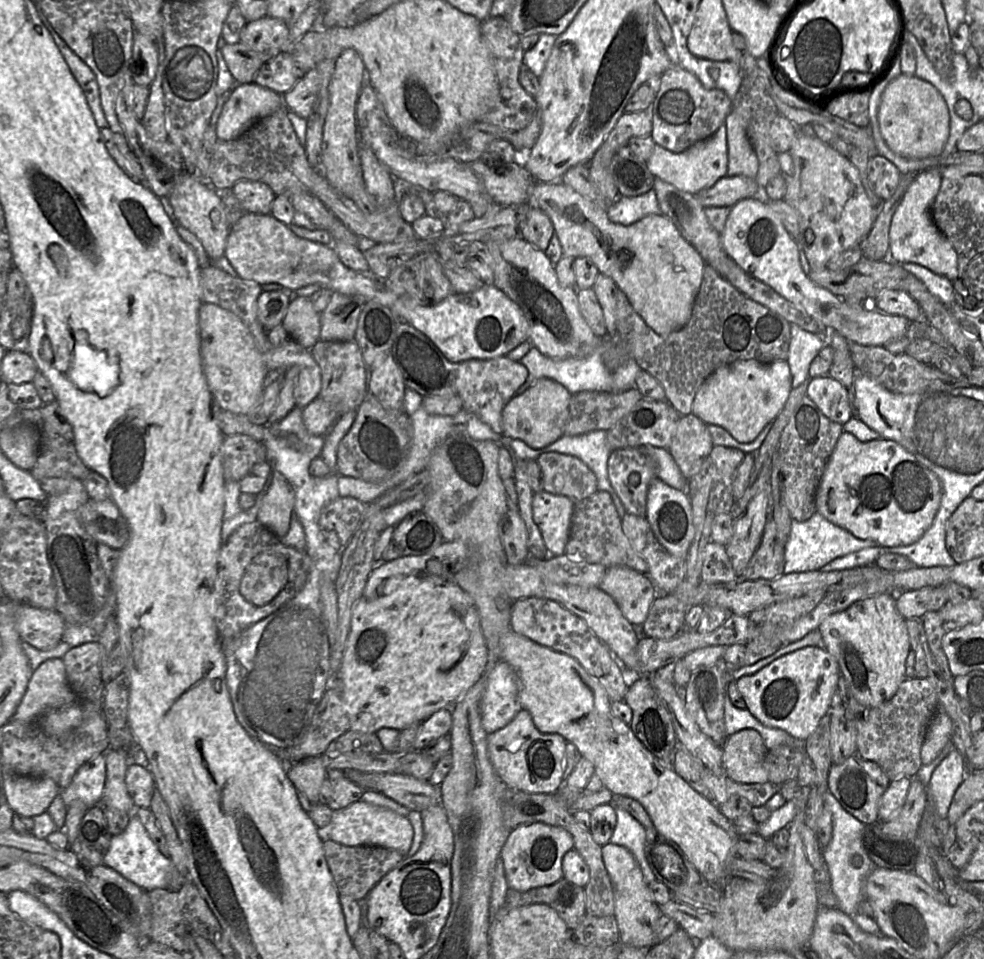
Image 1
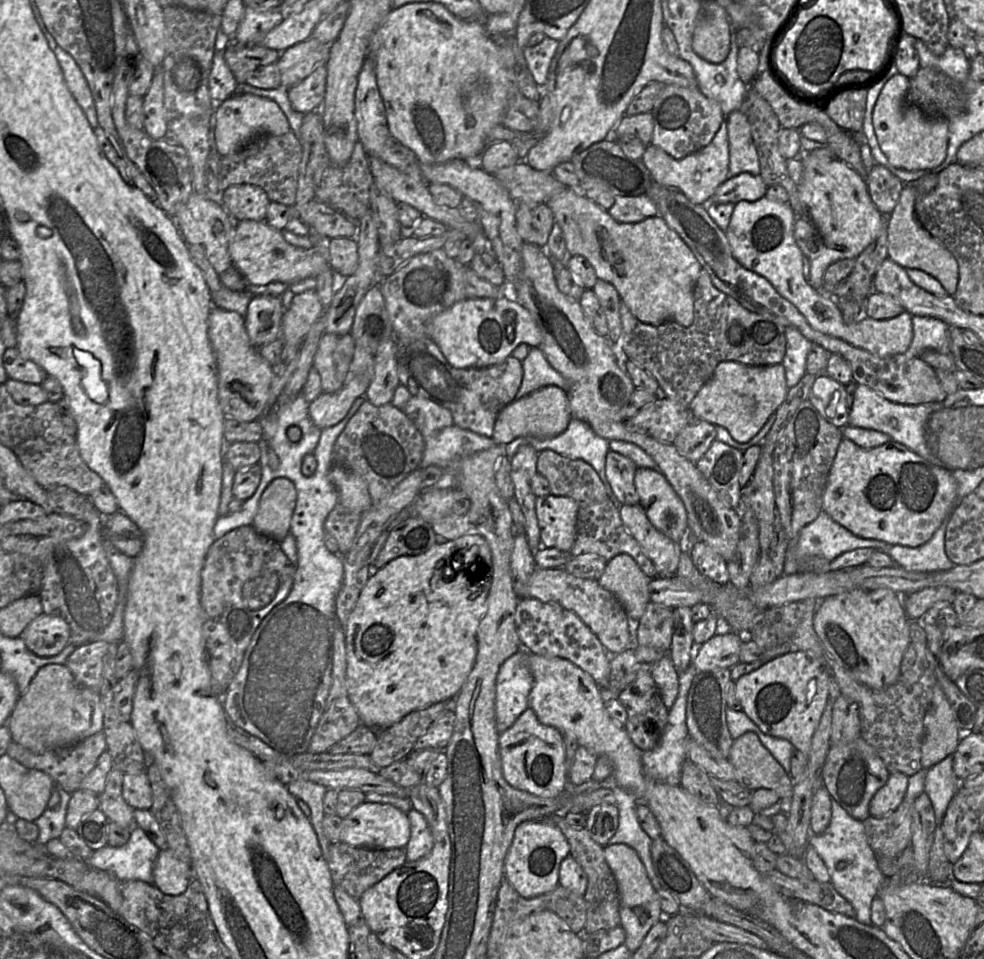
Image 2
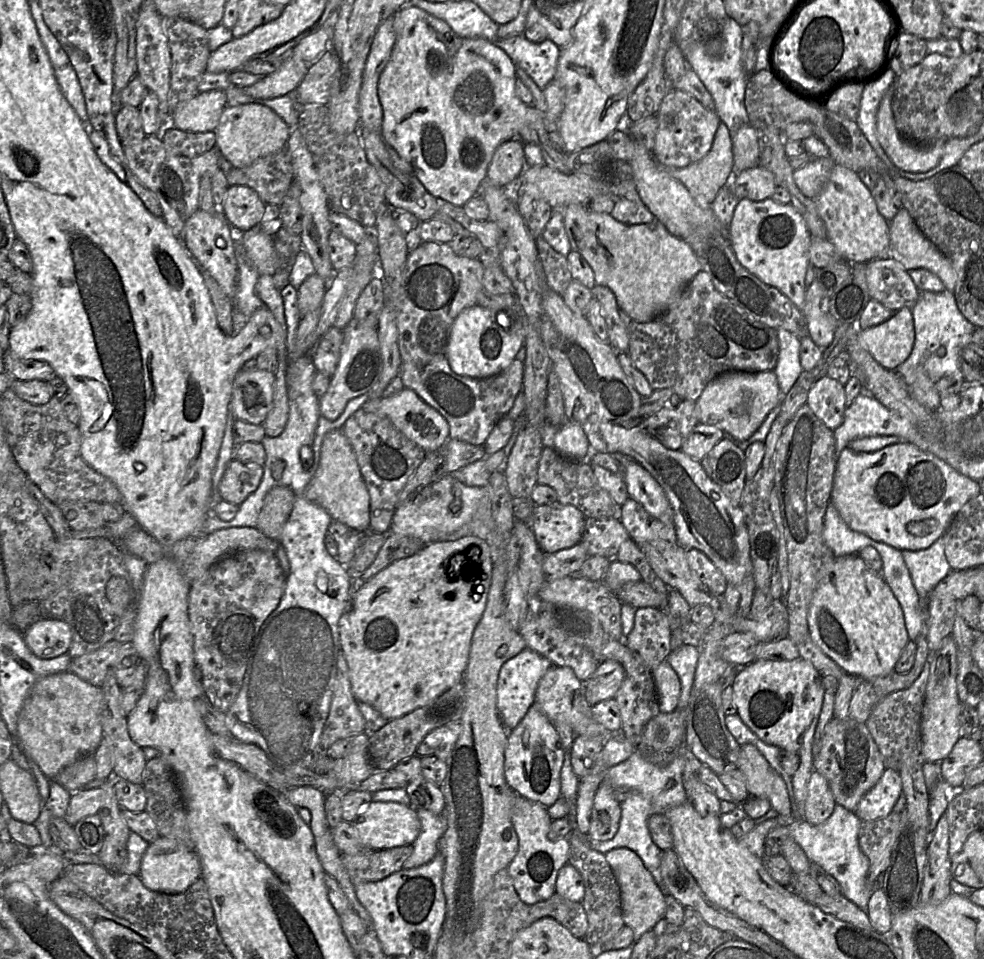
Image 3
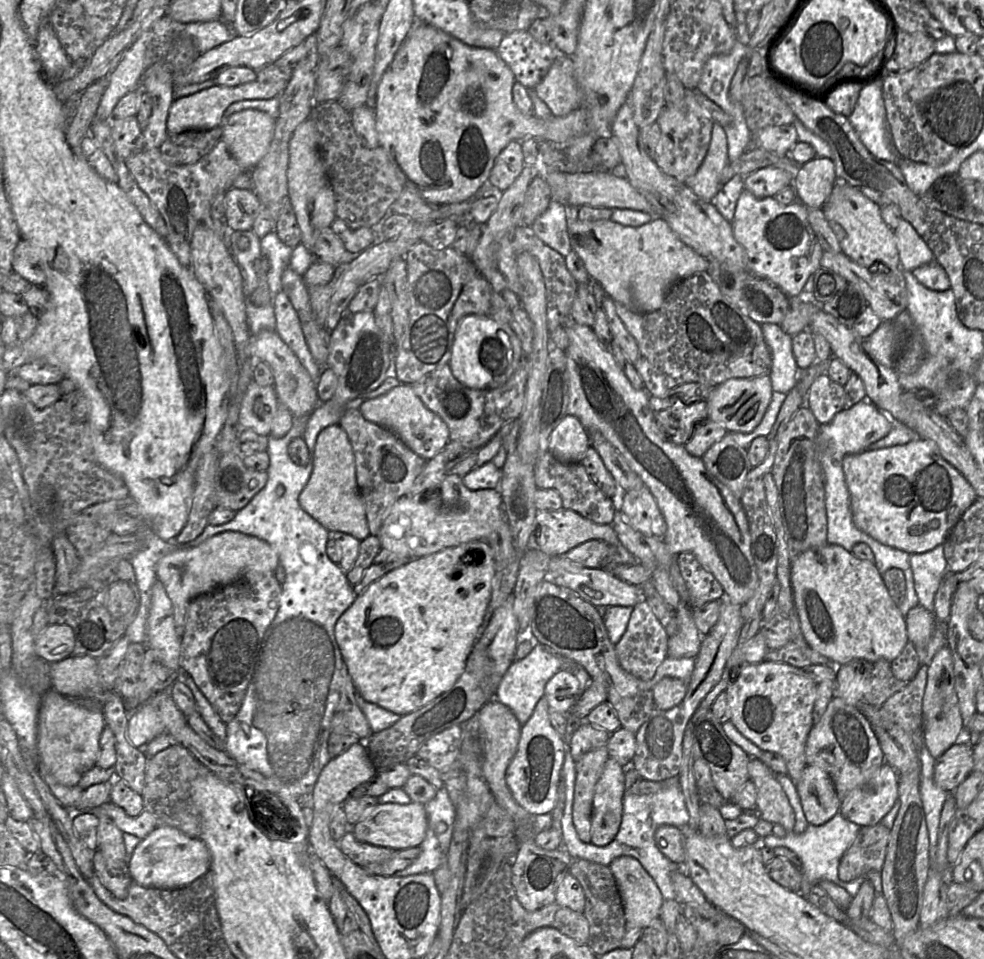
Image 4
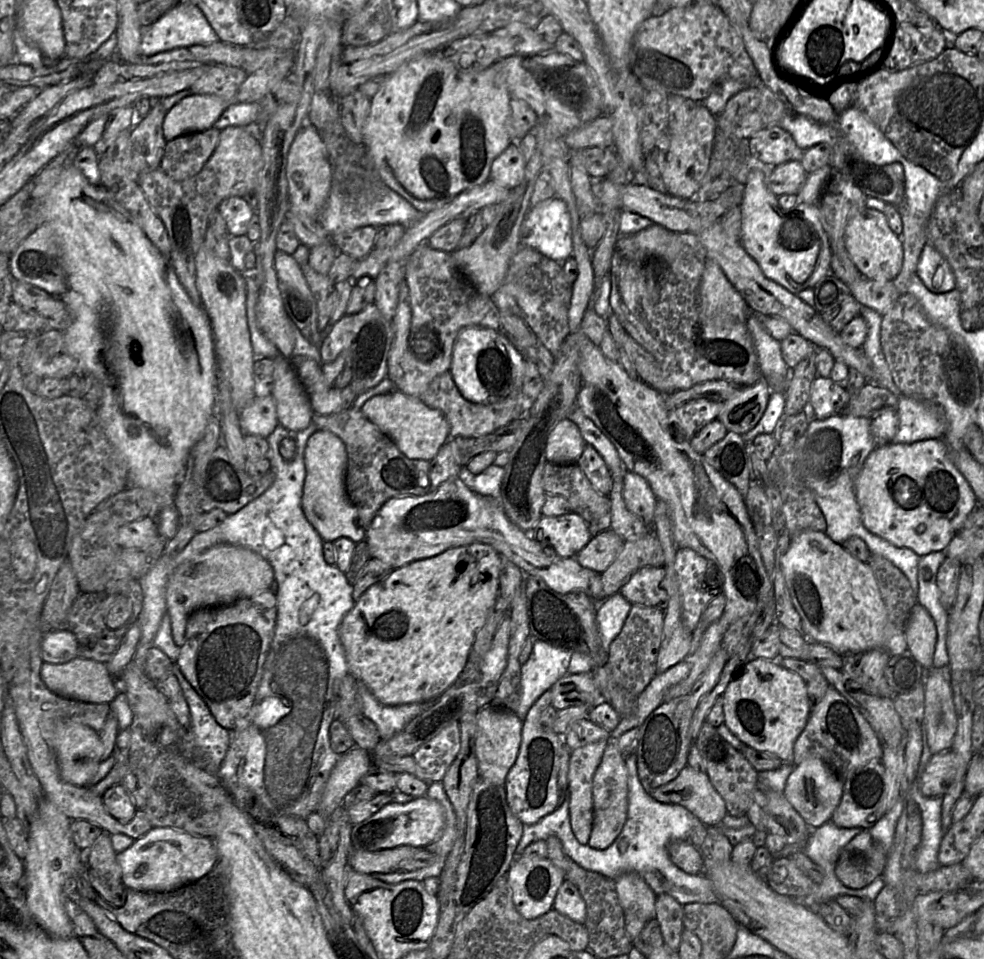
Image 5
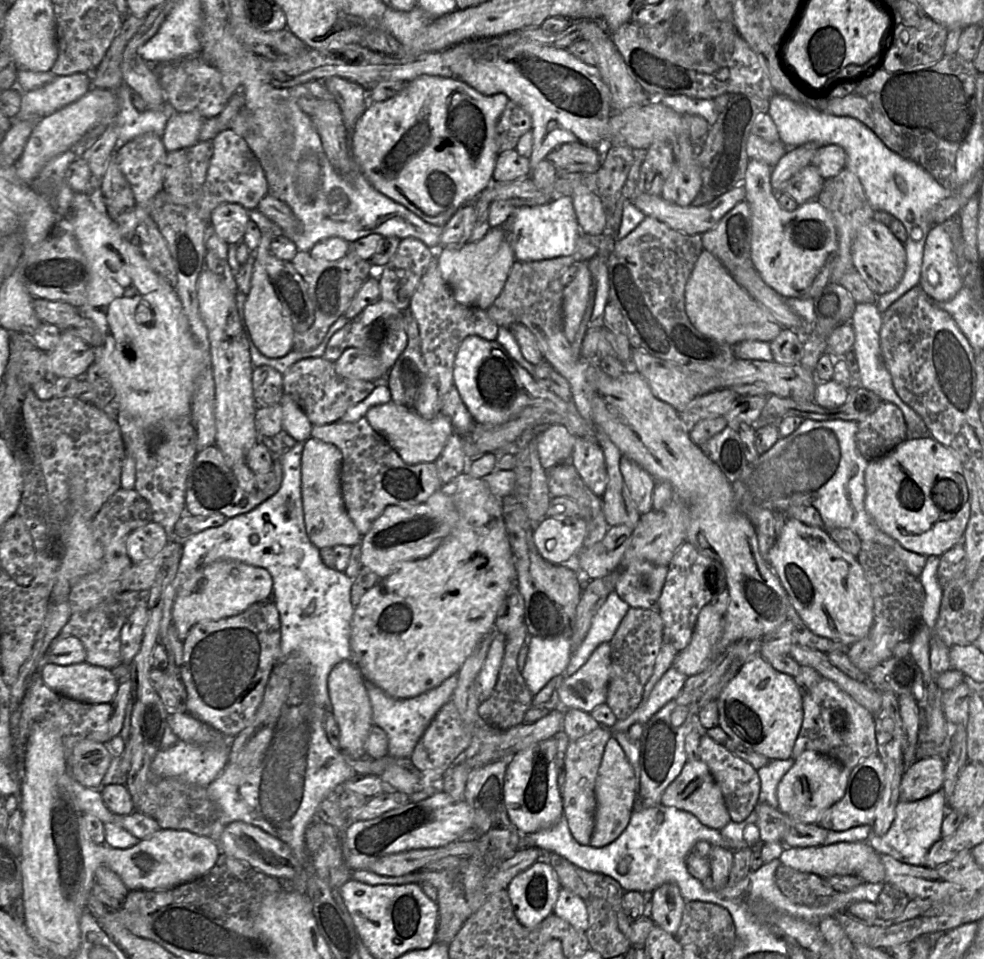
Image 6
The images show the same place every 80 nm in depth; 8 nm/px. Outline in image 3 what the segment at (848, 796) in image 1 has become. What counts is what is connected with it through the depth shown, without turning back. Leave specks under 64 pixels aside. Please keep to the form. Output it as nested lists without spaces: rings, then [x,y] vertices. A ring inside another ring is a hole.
[[[836,717],[829,721],[823,731],[820,750],[814,756],[813,765],[827,779],[837,804],[852,812],[886,769],[885,761],[866,723]]]

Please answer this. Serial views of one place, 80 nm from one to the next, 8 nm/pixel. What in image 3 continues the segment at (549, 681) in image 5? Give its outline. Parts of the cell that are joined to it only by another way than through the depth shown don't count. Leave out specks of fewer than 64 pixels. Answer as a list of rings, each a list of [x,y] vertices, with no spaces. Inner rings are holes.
[[[530,649],[523,650],[503,664],[498,676],[496,706],[500,720],[507,730],[513,729],[535,702],[539,681],[551,666],[548,659]]]

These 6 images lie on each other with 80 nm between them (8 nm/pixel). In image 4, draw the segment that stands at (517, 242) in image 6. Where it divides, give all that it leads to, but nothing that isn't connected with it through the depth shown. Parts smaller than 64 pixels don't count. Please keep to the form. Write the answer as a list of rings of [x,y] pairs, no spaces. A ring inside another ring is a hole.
[[[552,199],[548,208],[531,225],[534,234],[546,245],[567,256],[572,250],[567,227],[567,207]]]

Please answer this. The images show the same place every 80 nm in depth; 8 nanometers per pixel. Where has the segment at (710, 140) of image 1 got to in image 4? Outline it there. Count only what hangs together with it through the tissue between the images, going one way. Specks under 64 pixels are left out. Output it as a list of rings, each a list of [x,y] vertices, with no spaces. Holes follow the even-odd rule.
[[[715,123],[707,155],[697,172],[685,184],[696,196],[711,203],[723,187],[722,174],[728,164],[727,135],[724,128]]]

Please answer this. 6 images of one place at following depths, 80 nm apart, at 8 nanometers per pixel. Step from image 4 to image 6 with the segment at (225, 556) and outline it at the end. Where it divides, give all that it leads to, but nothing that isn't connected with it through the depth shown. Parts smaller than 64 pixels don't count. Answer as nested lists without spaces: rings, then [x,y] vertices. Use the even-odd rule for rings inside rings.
[[[233,560],[217,561],[202,566],[195,570],[177,591],[172,607],[177,637],[184,641],[195,624],[238,615],[251,605],[270,599],[272,594],[273,578],[264,568]]]

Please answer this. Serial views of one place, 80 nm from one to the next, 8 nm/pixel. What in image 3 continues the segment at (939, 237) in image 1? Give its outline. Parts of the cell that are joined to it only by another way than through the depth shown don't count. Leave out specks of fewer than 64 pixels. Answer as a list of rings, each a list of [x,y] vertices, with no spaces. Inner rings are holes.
[[[902,206],[889,222],[889,239],[889,256],[903,269],[926,269],[940,278],[945,289],[954,292],[957,277],[951,262],[922,234]]]

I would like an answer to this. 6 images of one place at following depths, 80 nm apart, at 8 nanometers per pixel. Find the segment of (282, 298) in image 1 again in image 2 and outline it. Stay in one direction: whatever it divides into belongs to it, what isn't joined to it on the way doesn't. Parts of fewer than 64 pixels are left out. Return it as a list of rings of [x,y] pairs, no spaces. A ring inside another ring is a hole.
[[[257,294],[252,297],[245,327],[251,343],[258,349],[281,337],[281,322],[284,314],[280,296]]]

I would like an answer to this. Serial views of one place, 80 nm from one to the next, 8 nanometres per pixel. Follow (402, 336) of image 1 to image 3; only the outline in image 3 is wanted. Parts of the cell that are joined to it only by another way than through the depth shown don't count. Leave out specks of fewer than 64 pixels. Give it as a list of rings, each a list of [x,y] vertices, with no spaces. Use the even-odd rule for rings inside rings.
[[[446,357],[434,360],[426,365],[414,363],[402,364],[400,378],[404,387],[413,390],[424,402],[436,409],[449,424],[449,438],[473,445],[483,445],[496,423],[507,416],[522,390],[524,362],[515,359],[500,373],[487,378],[471,378],[458,375],[451,369]]]

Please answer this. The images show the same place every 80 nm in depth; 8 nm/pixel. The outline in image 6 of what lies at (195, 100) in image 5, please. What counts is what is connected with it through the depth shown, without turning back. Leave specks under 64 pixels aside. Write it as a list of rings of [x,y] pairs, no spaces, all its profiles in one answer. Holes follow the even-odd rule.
[[[175,112],[167,121],[161,137],[166,151],[172,152],[195,144],[204,120],[197,112]]]

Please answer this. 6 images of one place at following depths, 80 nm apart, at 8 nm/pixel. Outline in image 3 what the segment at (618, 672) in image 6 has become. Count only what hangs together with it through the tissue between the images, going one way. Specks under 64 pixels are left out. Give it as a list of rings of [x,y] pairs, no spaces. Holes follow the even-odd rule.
[[[653,607],[637,608],[634,617],[634,626],[629,635],[624,639],[626,646],[637,653],[652,671],[671,652],[671,629],[669,619],[664,611]]]

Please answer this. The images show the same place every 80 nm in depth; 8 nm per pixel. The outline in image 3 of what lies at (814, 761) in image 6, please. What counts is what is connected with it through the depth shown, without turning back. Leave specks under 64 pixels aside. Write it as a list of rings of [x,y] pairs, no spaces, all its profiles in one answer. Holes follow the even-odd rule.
[[[814,770],[808,783],[804,819],[812,825],[820,825],[832,815],[836,804],[827,779]]]

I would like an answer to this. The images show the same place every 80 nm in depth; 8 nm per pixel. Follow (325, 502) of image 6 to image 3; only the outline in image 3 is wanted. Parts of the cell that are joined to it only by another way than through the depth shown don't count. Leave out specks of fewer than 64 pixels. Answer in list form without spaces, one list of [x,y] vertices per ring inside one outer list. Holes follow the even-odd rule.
[[[342,429],[330,431],[324,436],[319,465],[306,487],[305,497],[325,509],[333,520],[360,533],[370,529],[370,494],[352,446]]]

